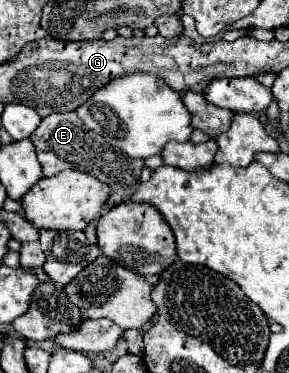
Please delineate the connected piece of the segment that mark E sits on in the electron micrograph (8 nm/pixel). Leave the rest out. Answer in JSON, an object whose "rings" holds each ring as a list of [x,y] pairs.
{"rings":[[[75,111],[73,113],[53,113],[49,117],[43,117],[39,127],[35,129],[35,133],[29,139],[33,141],[33,145],[37,149],[37,159],[43,167],[45,177],[51,177],[63,169],[79,169],[79,171],[85,171],[85,173],[97,177],[99,181],[107,183],[113,189],[111,197],[105,203],[109,209],[115,203],[129,201],[141,183],[141,169],[145,167],[145,163],[141,159],[127,157],[119,149],[113,149],[113,145],[109,145],[103,137],[99,137],[99,133],[87,129]]]}

